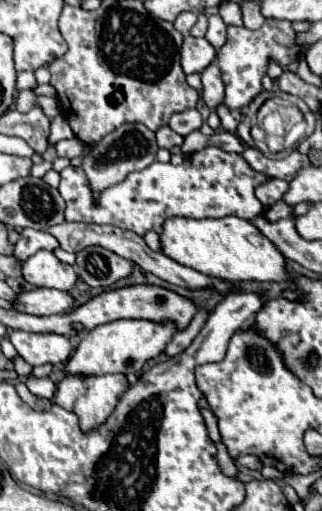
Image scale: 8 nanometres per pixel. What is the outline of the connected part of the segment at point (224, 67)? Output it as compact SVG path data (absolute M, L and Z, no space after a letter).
M267 19L267 23L259 31L251 31L247 27L227 27L227 43L219 49L217 63L221 67L223 83L225 83L225 101L223 103L229 109L241 109L241 107L249 105L255 95L261 93L261 77L267 71L269 57L287 65L293 59L297 59L297 55L303 51L301 47L297 47L293 43L295 31L291 29L289 21L283 21L283 33L271 21L277 21L277 19Z

